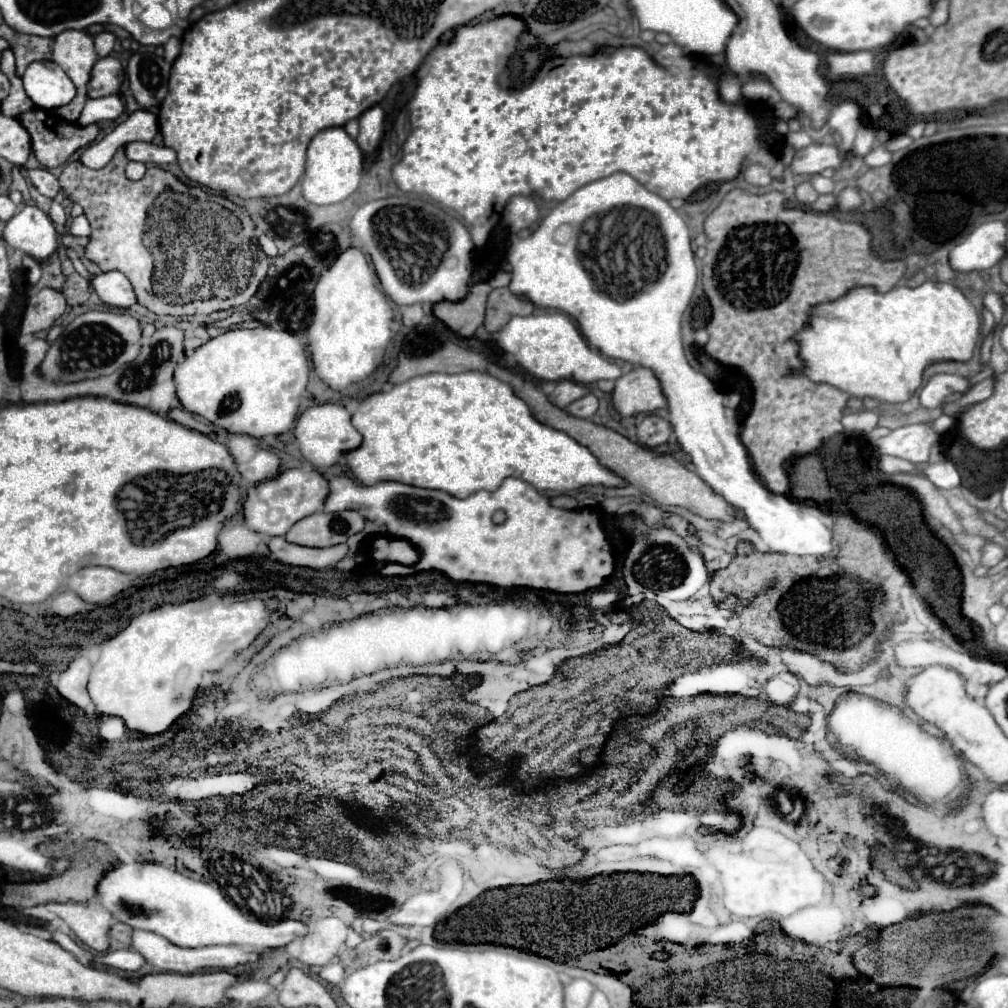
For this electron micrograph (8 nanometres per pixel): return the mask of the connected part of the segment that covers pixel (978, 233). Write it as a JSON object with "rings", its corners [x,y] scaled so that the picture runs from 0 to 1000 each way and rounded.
{"rings":[[[978,219],[962,235],[942,249],[942,265],[950,271],[976,269],[998,253],[998,221]]]}

